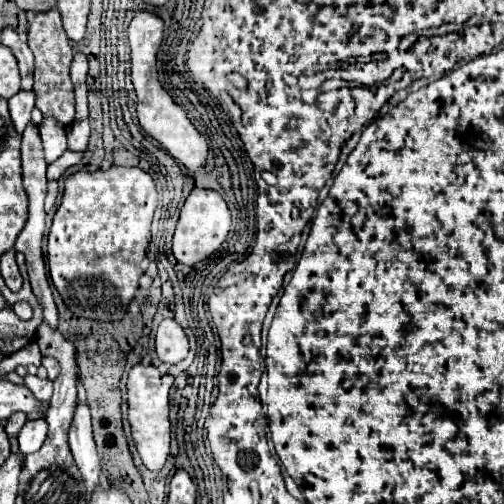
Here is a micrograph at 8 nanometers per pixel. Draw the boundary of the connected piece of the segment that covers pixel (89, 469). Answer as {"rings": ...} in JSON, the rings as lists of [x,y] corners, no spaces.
{"rings":[[[76,402],[68,442],[70,442],[70,450],[74,454],[74,460],[80,468],[80,474],[86,482],[86,490],[88,490],[88,494],[92,494],[94,488],[98,486],[100,460],[96,454],[96,444],[94,444],[92,428],[90,428],[90,408],[84,402]]]}

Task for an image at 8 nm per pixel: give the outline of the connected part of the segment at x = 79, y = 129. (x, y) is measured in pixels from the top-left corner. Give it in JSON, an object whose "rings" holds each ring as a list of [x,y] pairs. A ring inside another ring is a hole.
{"rings":[[[88,120],[74,122],[68,126],[68,148],[72,152],[84,152],[88,146],[88,138],[90,138]]]}

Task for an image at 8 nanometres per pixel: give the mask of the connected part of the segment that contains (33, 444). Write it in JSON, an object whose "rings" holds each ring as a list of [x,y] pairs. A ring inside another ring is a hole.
{"rings":[[[44,418],[40,420],[28,420],[24,424],[24,428],[20,430],[18,434],[18,442],[20,442],[20,450],[24,456],[36,452],[42,448],[44,440],[46,440],[46,430],[48,430],[48,424]]]}

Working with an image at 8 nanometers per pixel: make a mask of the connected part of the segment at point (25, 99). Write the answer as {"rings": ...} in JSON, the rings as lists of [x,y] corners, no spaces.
{"rings":[[[20,90],[16,96],[12,96],[8,100],[10,116],[12,116],[12,122],[18,132],[22,132],[26,128],[26,124],[30,122],[30,112],[34,108],[34,102],[36,102],[34,90]]]}

